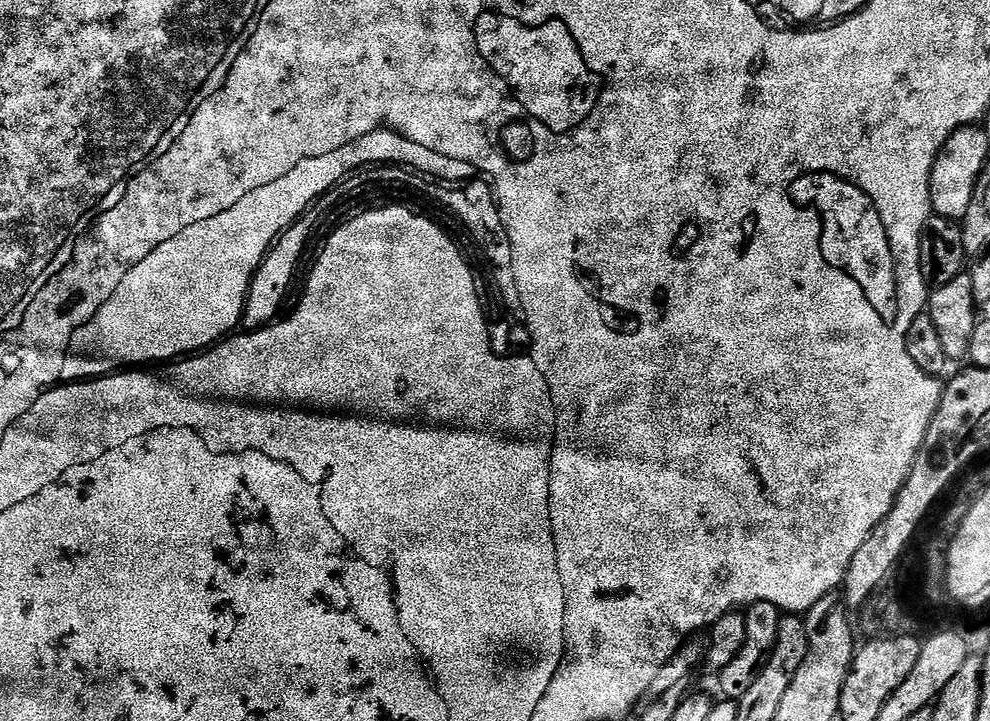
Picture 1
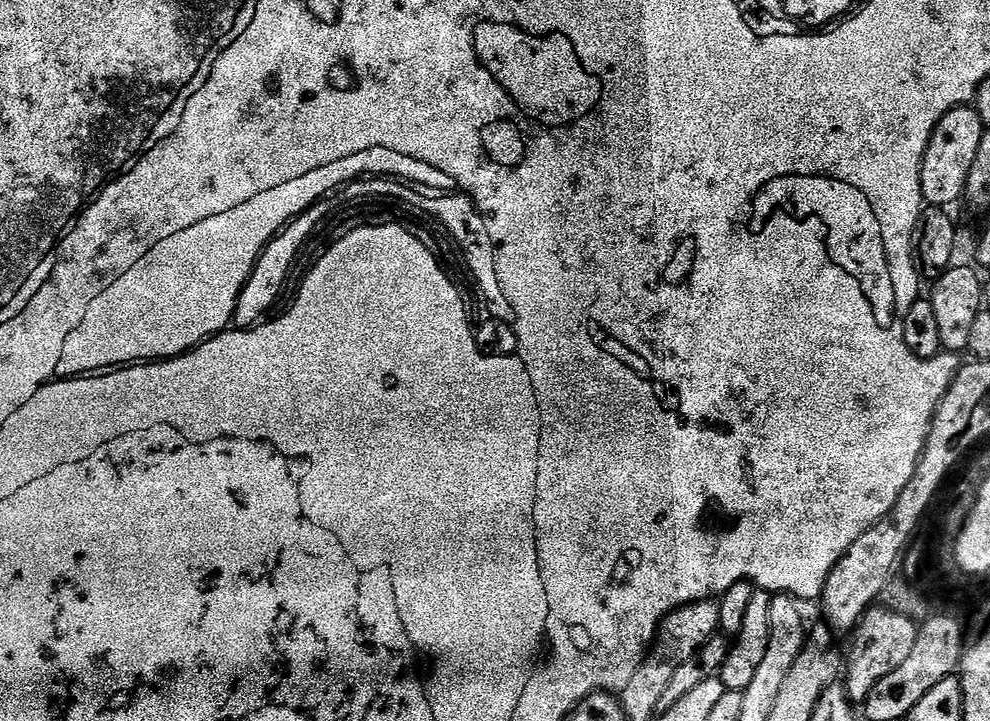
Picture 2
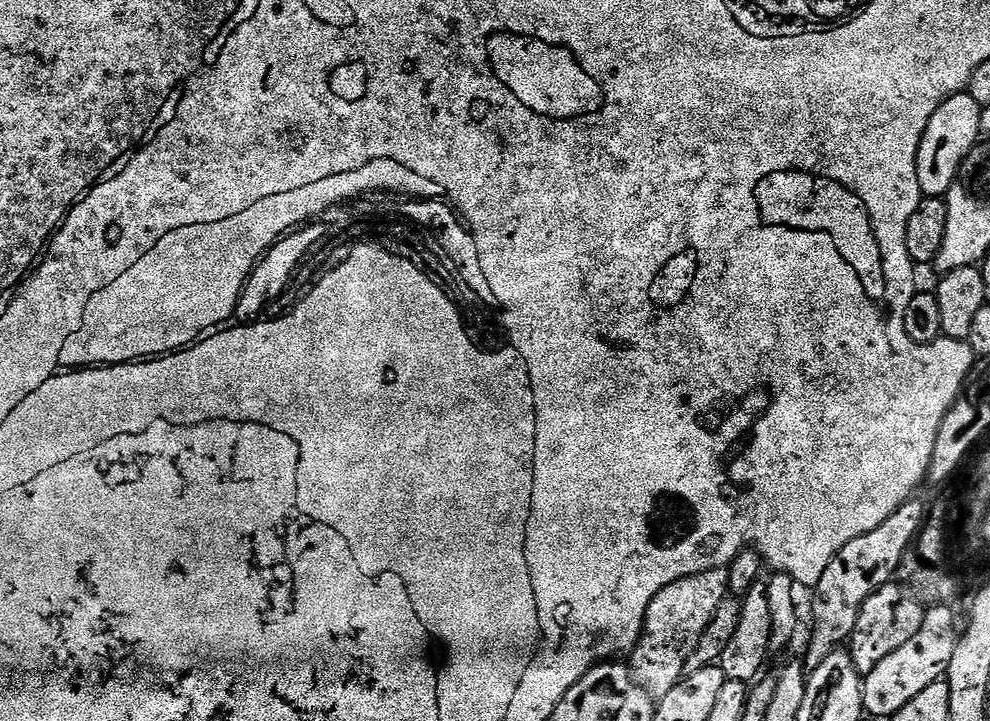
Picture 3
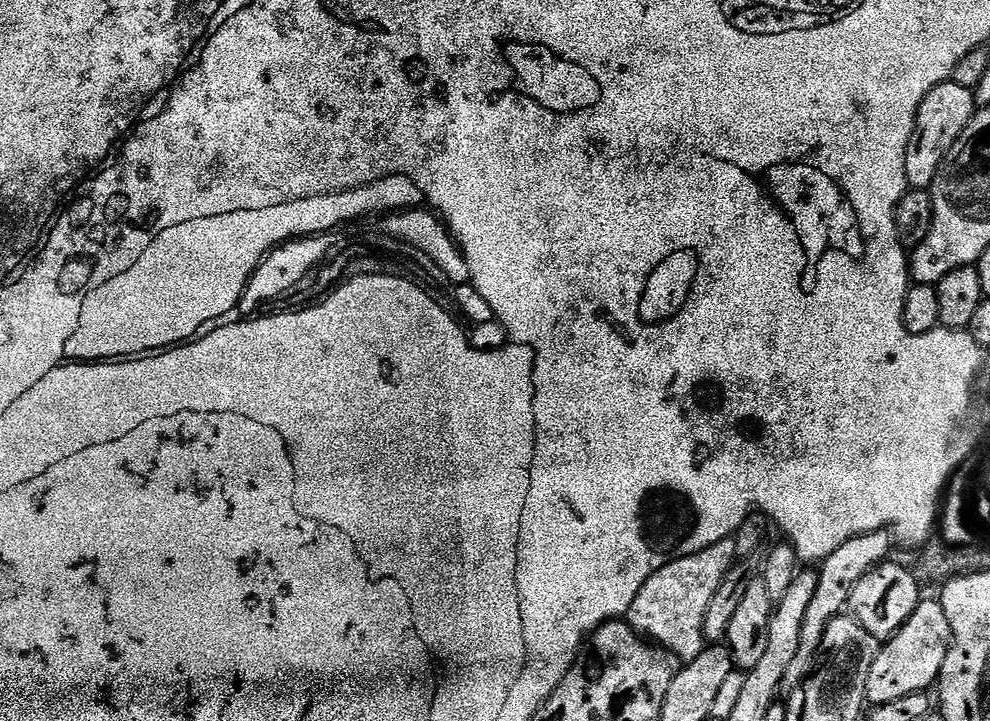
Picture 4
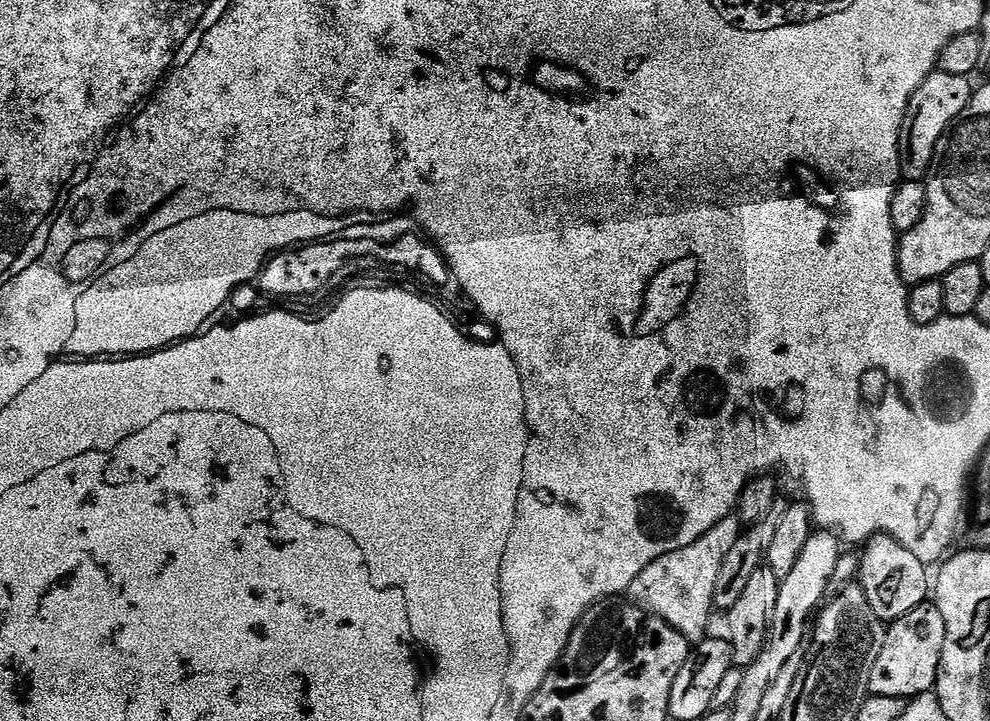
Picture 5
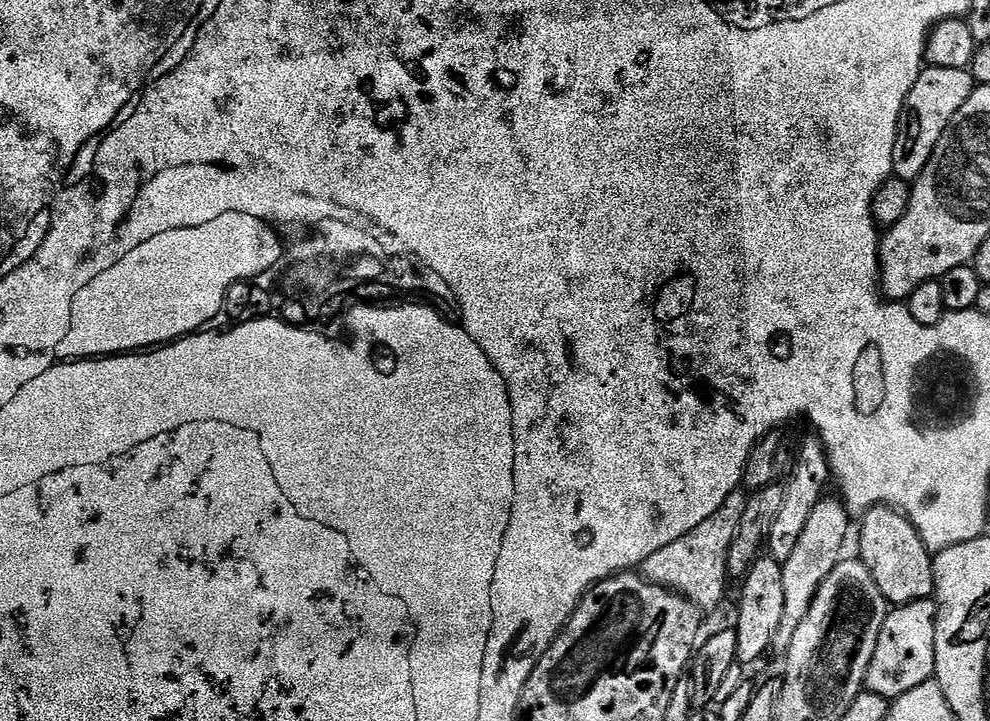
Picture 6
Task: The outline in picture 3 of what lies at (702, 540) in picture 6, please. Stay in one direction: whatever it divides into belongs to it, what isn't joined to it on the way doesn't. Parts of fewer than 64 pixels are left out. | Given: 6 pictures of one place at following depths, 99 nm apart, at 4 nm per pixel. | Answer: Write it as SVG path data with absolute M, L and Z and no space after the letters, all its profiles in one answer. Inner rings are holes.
M715 568L666 586L654 598L654 602L650 602L644 619L644 631L630 653L630 671L633 680L653 701L658 702L670 694L670 690L674 690L676 683L685 675L692 651L699 649L706 628L723 600L729 597L728 584L727 569Z

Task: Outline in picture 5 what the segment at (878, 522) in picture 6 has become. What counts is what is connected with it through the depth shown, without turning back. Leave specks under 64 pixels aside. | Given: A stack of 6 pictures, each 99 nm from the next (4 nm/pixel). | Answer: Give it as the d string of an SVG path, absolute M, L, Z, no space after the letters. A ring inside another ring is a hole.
M883 534L872 537L863 545L864 557L858 560L858 583L865 602L877 621L891 622L910 614L930 596L930 572L899 540Z

